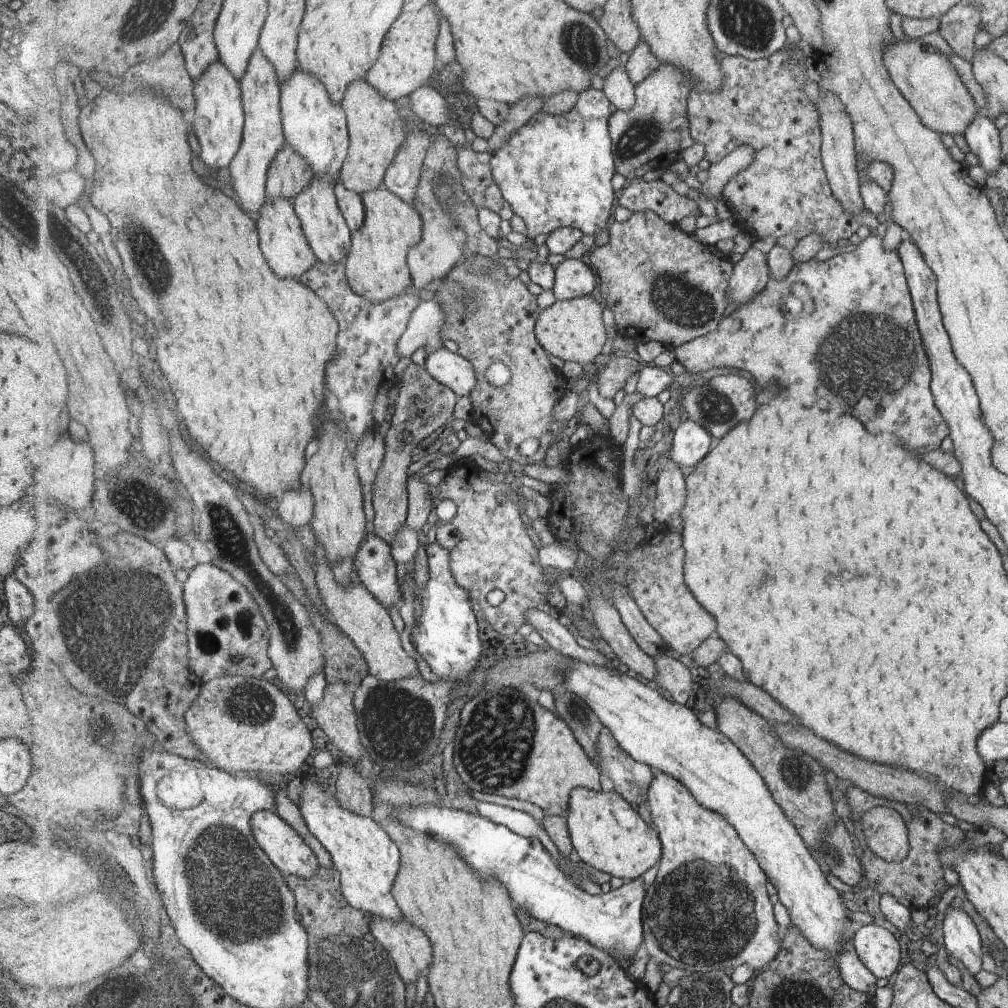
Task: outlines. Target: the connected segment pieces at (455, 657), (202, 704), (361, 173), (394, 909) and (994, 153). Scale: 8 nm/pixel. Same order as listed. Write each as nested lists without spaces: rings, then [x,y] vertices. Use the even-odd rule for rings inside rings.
[[[436,542],[428,543],[429,580],[419,589],[416,584],[413,588],[415,596],[414,619],[411,628],[410,642],[426,661],[432,672],[443,682],[447,680],[463,682],[479,664],[483,654],[483,642],[479,638],[477,616],[471,606],[471,594],[455,580],[453,572],[452,552],[441,548]]]
[[[223,674],[203,683],[199,698],[187,712],[187,724],[209,766],[234,774],[298,775],[315,748],[303,722],[303,710],[273,682]]]
[[[359,78],[351,84],[342,104],[347,114],[350,148],[341,168],[340,180],[349,190],[363,195],[385,185],[388,168],[394,163],[407,138],[409,124],[403,118],[396,101],[384,97],[366,78]]]
[[[303,780],[301,794],[299,794],[299,808],[303,818],[307,821],[309,830],[325,845],[325,848],[331,853],[335,868],[341,875],[342,891],[347,902],[357,910],[363,910],[373,916],[381,916],[387,920],[401,922],[404,912],[395,898],[393,888],[395,878],[398,876],[401,868],[402,852],[389,833],[372,816],[363,816],[357,812],[351,812],[341,806],[338,794],[332,794],[328,790],[328,785],[322,785],[317,780]]]
[[[983,112],[971,120],[969,126],[964,131],[965,143],[971,154],[977,156],[979,166],[987,172],[993,174],[1001,166],[1004,160],[1001,160],[1001,142],[999,131]]]

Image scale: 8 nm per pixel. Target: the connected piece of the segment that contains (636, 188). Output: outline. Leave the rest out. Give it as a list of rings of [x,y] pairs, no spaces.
[[[661,180],[630,184],[618,202],[631,213],[653,210],[671,224],[677,224],[687,216],[701,215],[697,202],[675,192],[671,185]]]

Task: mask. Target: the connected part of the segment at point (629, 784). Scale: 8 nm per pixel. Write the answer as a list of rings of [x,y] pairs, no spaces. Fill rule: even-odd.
[[[603,727],[599,737],[599,770],[605,772],[627,802],[637,806],[648,800],[655,770],[639,762],[619,744],[610,728]]]

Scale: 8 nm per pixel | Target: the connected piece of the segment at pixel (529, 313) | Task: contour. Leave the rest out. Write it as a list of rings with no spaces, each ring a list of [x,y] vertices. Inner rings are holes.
[[[475,255],[469,256],[467,260],[459,262],[451,274],[436,283],[438,288],[437,300],[447,301],[443,308],[449,311],[449,322],[443,326],[444,331],[455,328],[455,338],[459,342],[459,352],[465,354],[465,358],[471,361],[477,376],[477,386],[471,390],[469,396],[475,406],[475,414],[471,419],[477,422],[477,416],[484,414],[492,425],[491,442],[496,445],[503,457],[512,459],[522,464],[535,464],[543,461],[544,452],[549,450],[550,445],[561,436],[571,430],[571,423],[555,420],[555,406],[563,400],[567,394],[567,379],[558,369],[553,368],[549,362],[546,350],[542,348],[536,335],[536,323],[541,311],[537,306],[537,295],[527,290],[525,283],[521,282],[519,276],[511,278],[506,270],[501,272],[501,278],[475,278]],[[535,438],[540,442],[539,449],[531,456],[521,455],[519,444],[522,439]]]

